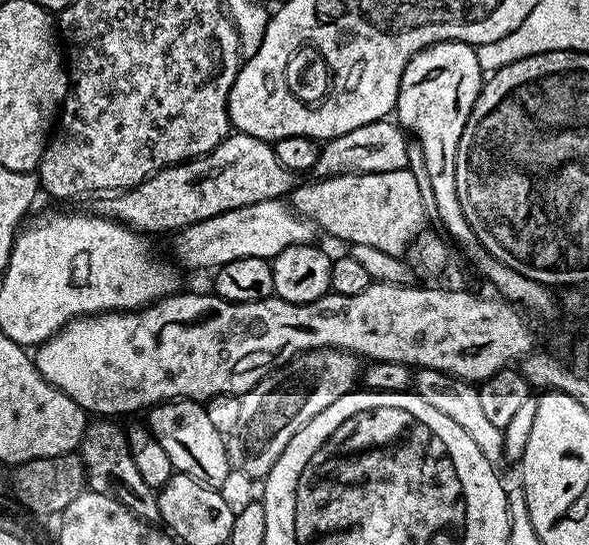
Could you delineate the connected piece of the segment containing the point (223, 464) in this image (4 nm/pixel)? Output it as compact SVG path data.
M176 399L149 408L148 415L150 432L154 434L156 441L160 441L164 453L168 453L177 474L199 479L201 483L206 483L210 487L223 486L222 482L232 475L226 436L212 426L212 421L201 402L193 399Z

